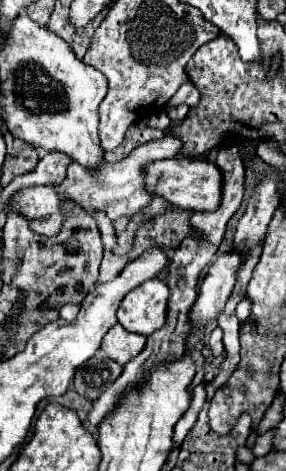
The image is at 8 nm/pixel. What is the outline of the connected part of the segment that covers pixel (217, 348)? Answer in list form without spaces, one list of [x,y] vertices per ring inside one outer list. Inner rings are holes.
[[[217,327],[211,334],[210,340],[209,340],[209,347],[213,356],[218,357],[222,355],[224,352],[224,345],[223,345],[223,332],[222,330]]]

